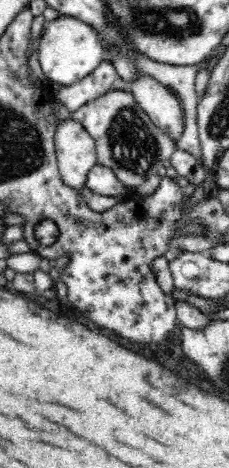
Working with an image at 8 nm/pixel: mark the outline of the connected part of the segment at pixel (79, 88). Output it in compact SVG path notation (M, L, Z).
M104 58L88 76L72 86L63 87L56 97L73 113L81 106L100 98L108 91L112 91L118 71L108 58Z

